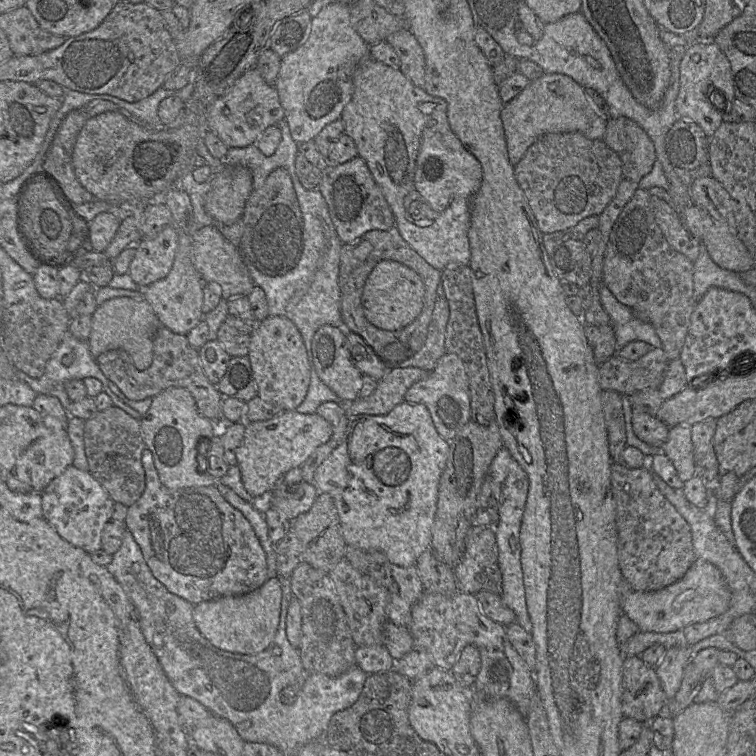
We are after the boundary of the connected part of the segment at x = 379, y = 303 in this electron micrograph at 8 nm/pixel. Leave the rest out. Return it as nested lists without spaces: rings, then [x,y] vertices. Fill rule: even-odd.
[[[393,260],[379,261],[369,274],[361,304],[366,319],[375,327],[394,331],[414,321],[424,304],[424,285],[420,276],[406,265]]]

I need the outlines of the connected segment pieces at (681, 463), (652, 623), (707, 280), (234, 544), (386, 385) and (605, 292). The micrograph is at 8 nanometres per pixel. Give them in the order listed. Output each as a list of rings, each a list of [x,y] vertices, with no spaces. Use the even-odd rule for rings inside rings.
[[[676,425],[670,427],[661,452],[670,459],[682,483],[697,475],[691,426]]]
[[[696,558],[685,575],[675,583],[656,591],[631,591],[626,594],[621,601],[621,611],[636,624],[639,631],[669,633],[723,614],[730,600],[731,592],[719,569]]]
[[[700,244],[700,253],[693,263],[693,285],[696,302],[712,287],[740,292],[746,296],[749,291],[749,286],[740,278],[739,273],[718,266],[703,244]]]
[[[150,450],[142,452],[145,489],[140,498],[128,507],[124,521],[140,546],[145,562],[153,576],[169,592],[197,605],[222,596],[243,595],[258,589],[268,579],[266,554],[251,524],[231,506],[216,485],[171,490],[160,479]]]
[[[417,367],[388,370],[367,397],[344,402],[347,418],[357,415],[386,415],[404,401],[407,390],[416,382],[426,379],[431,371]]]
[[[604,284],[600,287],[599,295],[600,302],[610,317],[618,351],[632,341],[643,341],[663,349],[662,342],[651,323],[637,318],[632,309],[620,303]]]

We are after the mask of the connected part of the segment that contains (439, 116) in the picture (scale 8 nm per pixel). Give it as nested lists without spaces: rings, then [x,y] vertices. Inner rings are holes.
[[[368,55],[353,74],[352,96],[342,110],[341,120],[344,133],[354,141],[358,156],[366,162],[385,197],[402,238],[440,271],[452,265],[469,265],[470,201],[481,185],[482,168],[451,130],[446,101],[415,86],[399,68],[387,66]]]

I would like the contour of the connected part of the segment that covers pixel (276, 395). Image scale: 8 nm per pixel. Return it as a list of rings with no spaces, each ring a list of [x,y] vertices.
[[[268,316],[258,323],[250,336],[248,358],[257,395],[284,411],[296,410],[310,384],[310,367],[302,336],[295,324],[284,316]]]

